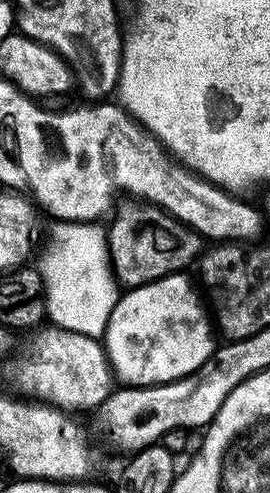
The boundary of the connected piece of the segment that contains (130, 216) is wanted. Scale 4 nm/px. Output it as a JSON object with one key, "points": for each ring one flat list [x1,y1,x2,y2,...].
{"points":[[128,200,125,206,117,205,107,223,108,259,112,262,112,274,121,287,131,288,150,284,154,280,164,278,168,274,178,274,187,271,188,265,195,263,202,253,201,235,190,227,182,225,177,218,172,218,158,206,149,206,147,202]]}

